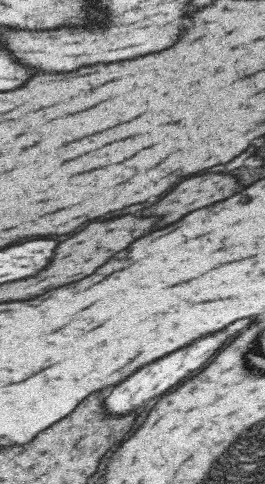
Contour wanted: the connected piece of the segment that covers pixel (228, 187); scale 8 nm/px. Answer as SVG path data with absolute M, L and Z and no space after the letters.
M208 172L202 176L194 176L194 178L182 180L158 204L154 204L152 208L146 208L144 216L160 216L162 220L156 224L156 228L162 228L178 222L190 210L198 210L214 202L226 200L228 196L238 192L236 188L238 188L238 180L230 174Z

